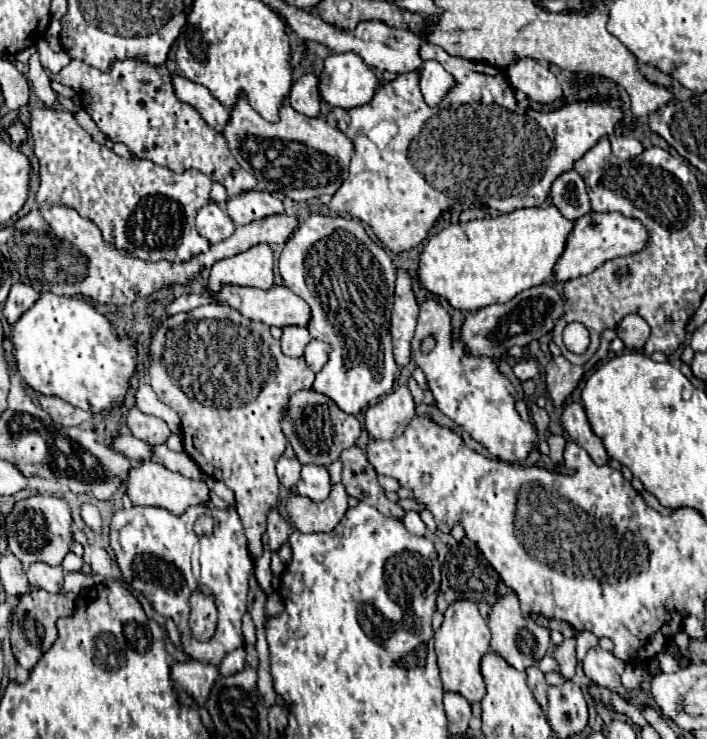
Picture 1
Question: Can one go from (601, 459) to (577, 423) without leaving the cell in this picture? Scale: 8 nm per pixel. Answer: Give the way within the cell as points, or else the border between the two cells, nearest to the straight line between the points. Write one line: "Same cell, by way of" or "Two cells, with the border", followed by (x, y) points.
Same cell, by way of (585, 445)

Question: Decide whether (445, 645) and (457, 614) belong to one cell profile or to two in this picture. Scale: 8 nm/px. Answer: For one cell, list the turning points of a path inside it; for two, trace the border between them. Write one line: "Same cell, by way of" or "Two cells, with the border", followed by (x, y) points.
Same cell, by way of (456, 630)

